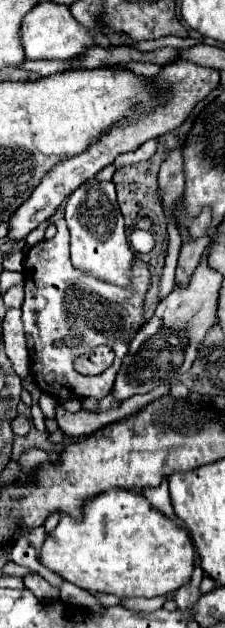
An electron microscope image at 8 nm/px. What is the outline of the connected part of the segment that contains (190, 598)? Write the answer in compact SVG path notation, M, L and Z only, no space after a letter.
M199 558L195 560L195 570L193 570L193 576L191 576L191 582L181 586L179 590L175 590L175 604L177 604L177 610L181 612L187 612L195 606L195 602L201 598L201 590L199 590L199 584L201 584L201 578L203 578L203 570L199 566Z

